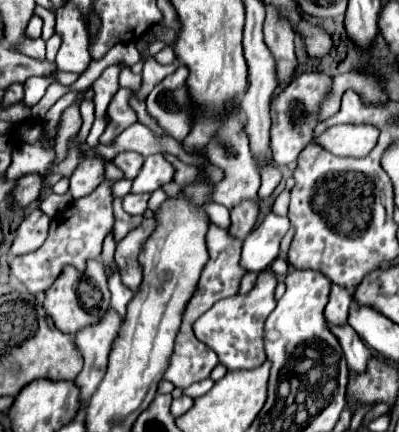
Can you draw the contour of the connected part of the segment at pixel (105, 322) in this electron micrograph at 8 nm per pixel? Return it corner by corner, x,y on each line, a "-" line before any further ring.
114,310
90,328
84,328
74,336
74,346
78,348
84,368
74,378
74,384
80,390
80,410
86,410
90,396
96,392
108,364
108,354
112,350
114,336
120,328
120,316

